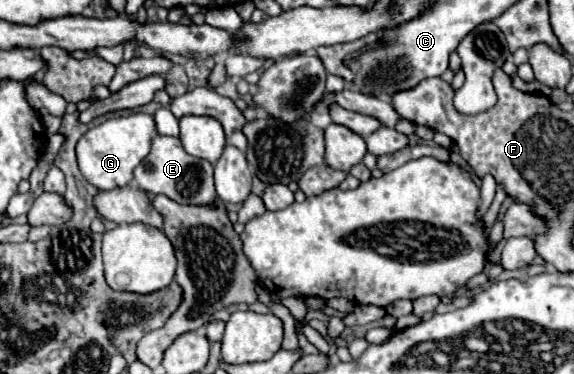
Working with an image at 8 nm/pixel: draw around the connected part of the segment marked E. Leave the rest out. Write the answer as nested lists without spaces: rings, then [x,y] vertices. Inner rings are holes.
[[[156,135],[152,139],[152,149],[144,161],[134,169],[134,181],[140,189],[152,193],[152,195],[166,195],[174,199],[176,203],[184,205],[210,205],[214,203],[216,191],[214,191],[214,169],[210,161],[204,161],[200,157],[192,157],[184,151],[178,137],[164,137]]]

